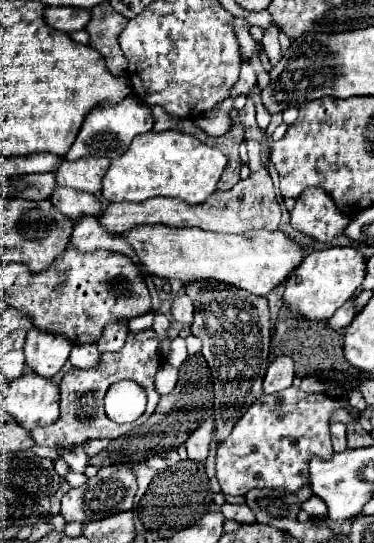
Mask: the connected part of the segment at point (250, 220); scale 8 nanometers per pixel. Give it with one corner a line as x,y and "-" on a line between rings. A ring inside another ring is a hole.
248,140
248,166
250,178
240,180
228,192
214,192
206,204
182,204
182,200
162,200
162,196
154,200
144,200
142,204
108,204
106,216
102,216
100,224
108,232
124,232
124,228
134,228
138,224
166,224
166,226
198,226
202,230
212,232
230,232
242,234
250,230
276,230
280,226
280,204
274,194
272,178
262,164
260,144

